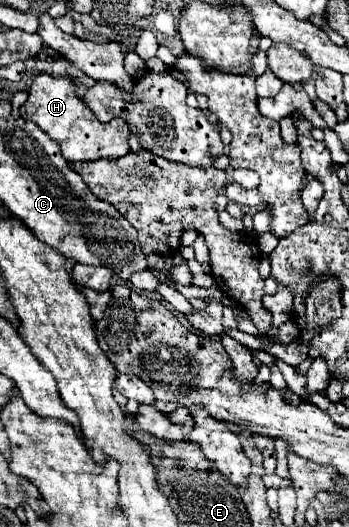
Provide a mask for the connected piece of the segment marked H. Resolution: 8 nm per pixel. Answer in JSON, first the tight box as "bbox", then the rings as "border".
{"bbox":[20,72,130,162],"border":[[[44,72],[34,76],[30,86],[30,96],[26,104],[20,108],[20,116],[24,120],[32,120],[46,134],[50,134],[50,138],[60,144],[62,156],[68,162],[120,158],[130,152],[128,148],[130,128],[126,126],[126,122],[122,122],[122,118],[114,118],[112,122],[102,124],[98,118],[94,118],[94,112],[82,102],[78,86],[70,82],[70,78],[54,78]]]}

